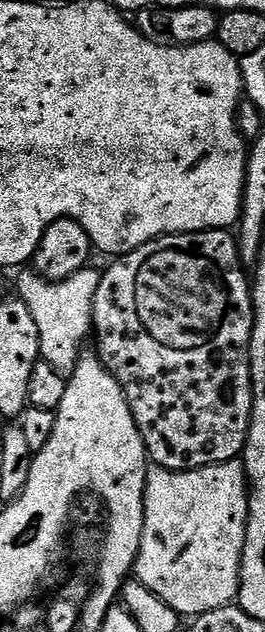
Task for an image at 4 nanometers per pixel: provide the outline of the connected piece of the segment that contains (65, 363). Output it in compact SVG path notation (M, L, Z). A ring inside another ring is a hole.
M88 266L65 281L49 282L36 271L25 268L18 274L17 296L27 304L39 331L42 361L51 364L57 371L70 374L81 358L79 344L92 331L92 314L95 292L98 291L102 273Z

